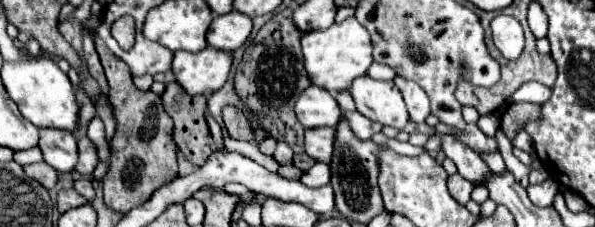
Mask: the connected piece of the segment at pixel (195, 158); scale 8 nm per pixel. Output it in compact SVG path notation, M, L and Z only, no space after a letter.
M170 82L166 86L166 92L162 94L162 104L166 114L174 120L172 140L178 146L178 150L182 150L184 158L194 166L204 166L208 156L212 154L212 136L206 124L206 108L208 108L206 96L188 96L176 82Z

